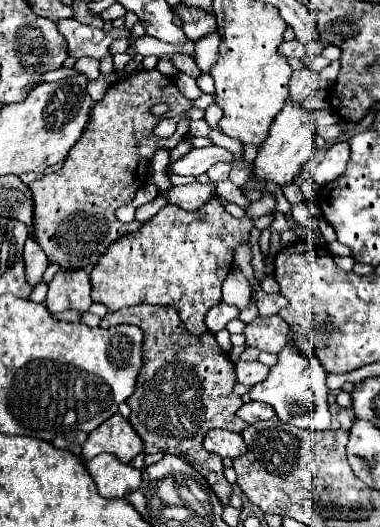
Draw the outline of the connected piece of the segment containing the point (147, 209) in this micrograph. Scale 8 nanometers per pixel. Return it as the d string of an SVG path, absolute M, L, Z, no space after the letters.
M157 196L153 202L139 206L135 218L137 218L139 222L147 222L147 220L151 220L151 218L153 218L165 204L167 204L167 200L163 200L163 196Z

